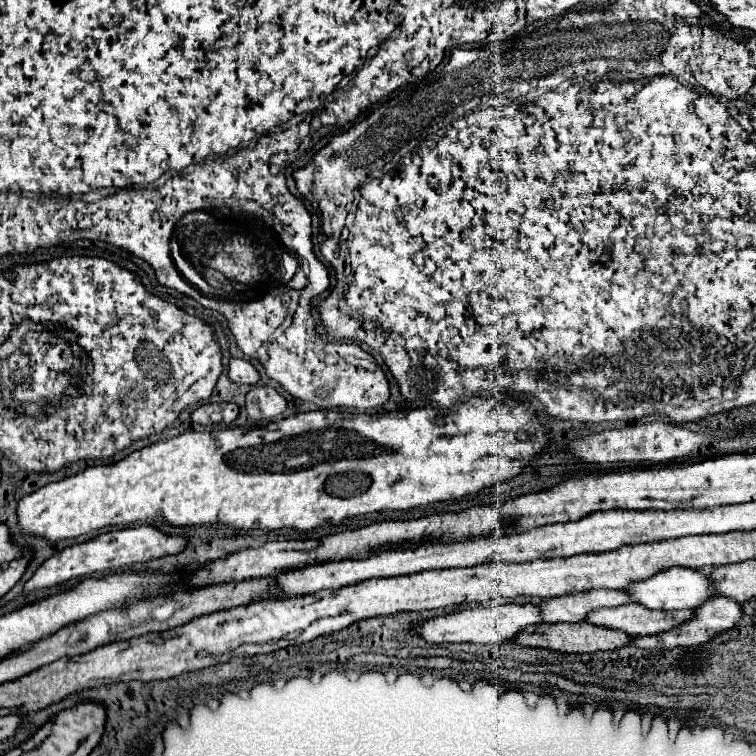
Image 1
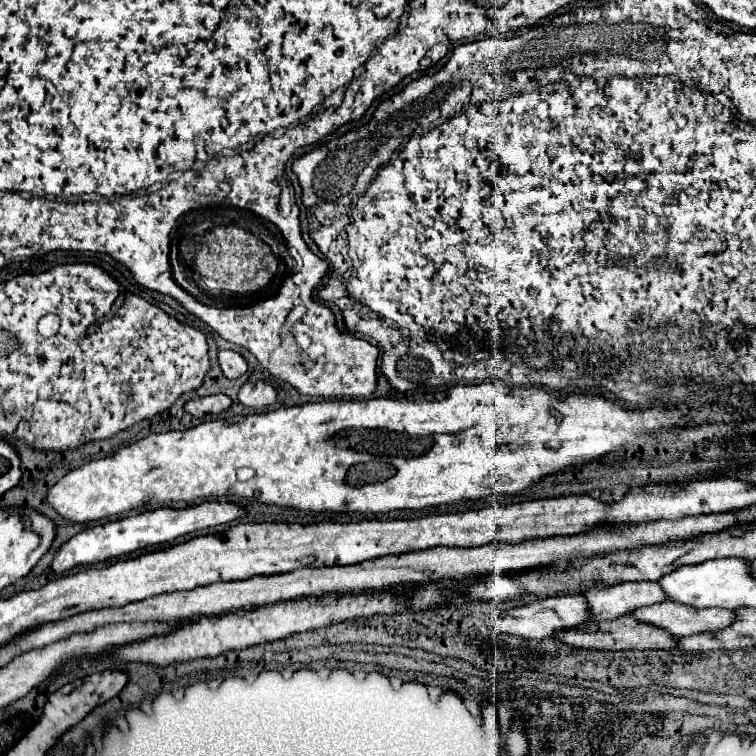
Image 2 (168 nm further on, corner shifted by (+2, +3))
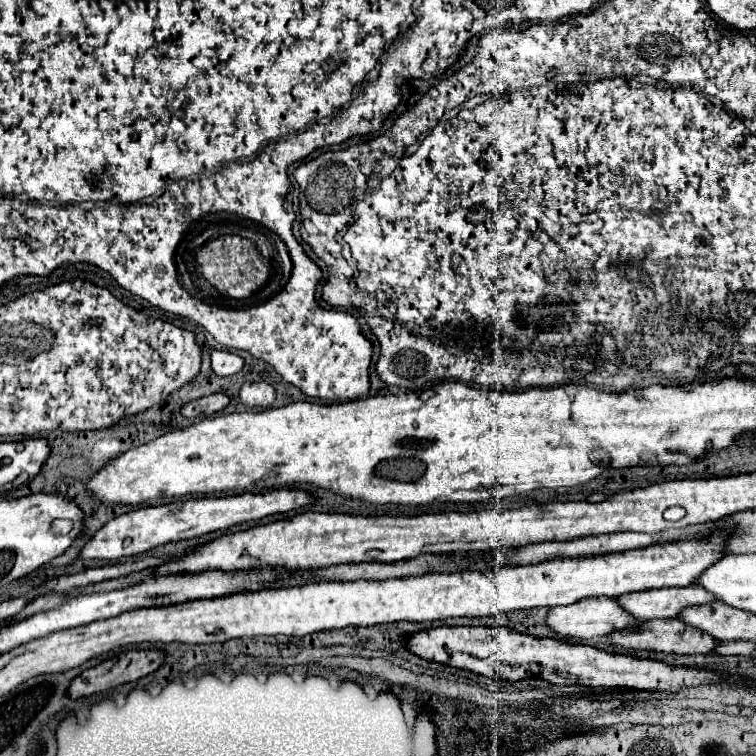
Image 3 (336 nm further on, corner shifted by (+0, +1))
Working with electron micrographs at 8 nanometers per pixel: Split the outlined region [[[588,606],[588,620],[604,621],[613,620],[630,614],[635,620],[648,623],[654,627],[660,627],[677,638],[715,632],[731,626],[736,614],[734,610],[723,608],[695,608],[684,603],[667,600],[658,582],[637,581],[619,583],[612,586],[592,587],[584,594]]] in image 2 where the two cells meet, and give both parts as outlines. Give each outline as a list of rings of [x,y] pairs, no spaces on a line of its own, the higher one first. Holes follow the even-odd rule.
[[[637,581],[612,586],[592,587],[584,594],[588,606],[588,620],[613,620],[630,614],[643,606],[667,600],[658,582]]]
[[[671,600],[643,606],[630,612],[642,623],[660,627],[677,638],[715,632],[731,626],[736,614],[723,608],[695,608]]]

